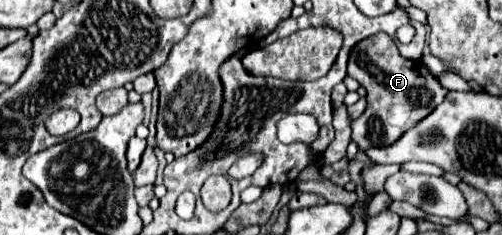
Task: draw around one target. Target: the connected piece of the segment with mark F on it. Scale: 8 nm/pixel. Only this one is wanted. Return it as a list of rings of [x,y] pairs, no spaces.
[[[383,32],[373,34],[353,46],[347,74],[367,90],[367,108],[357,120],[351,122],[351,140],[359,146],[359,150],[393,144],[407,128],[441,104],[447,94],[447,90],[437,82],[423,62],[405,60],[399,54],[393,38]]]

